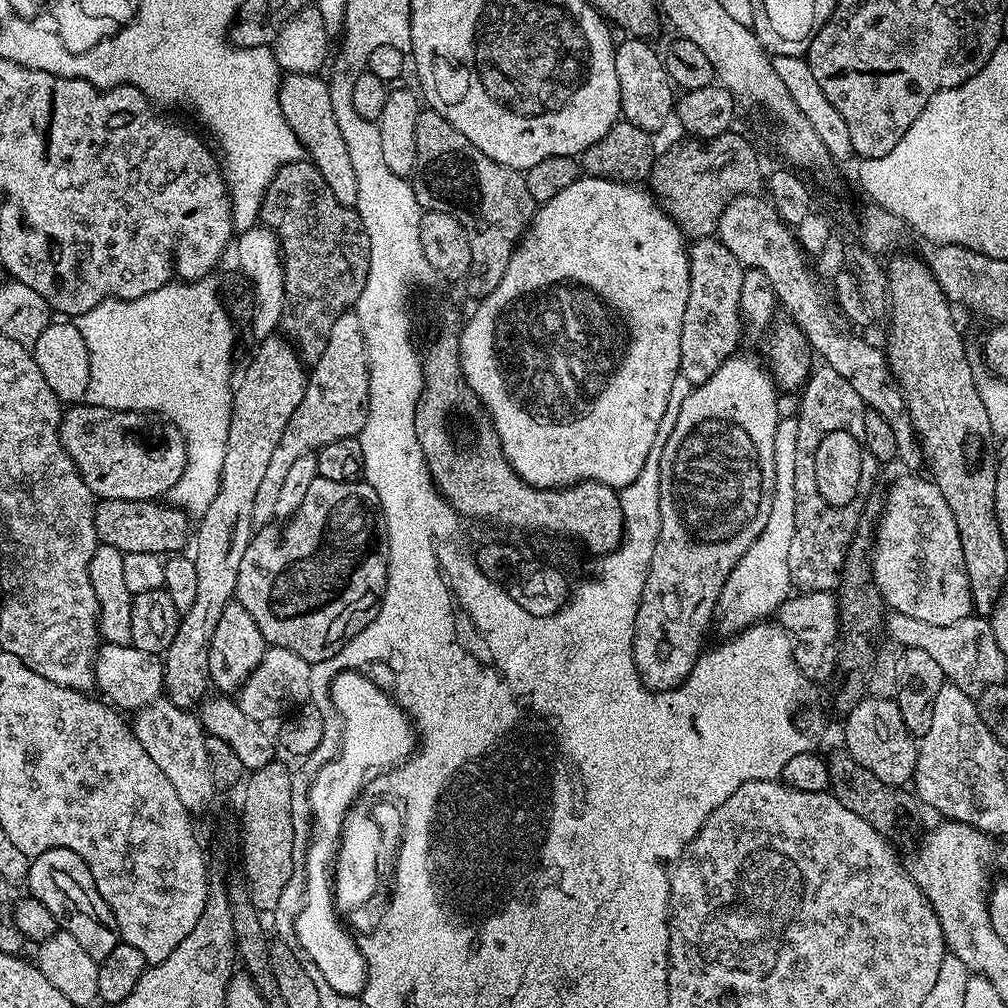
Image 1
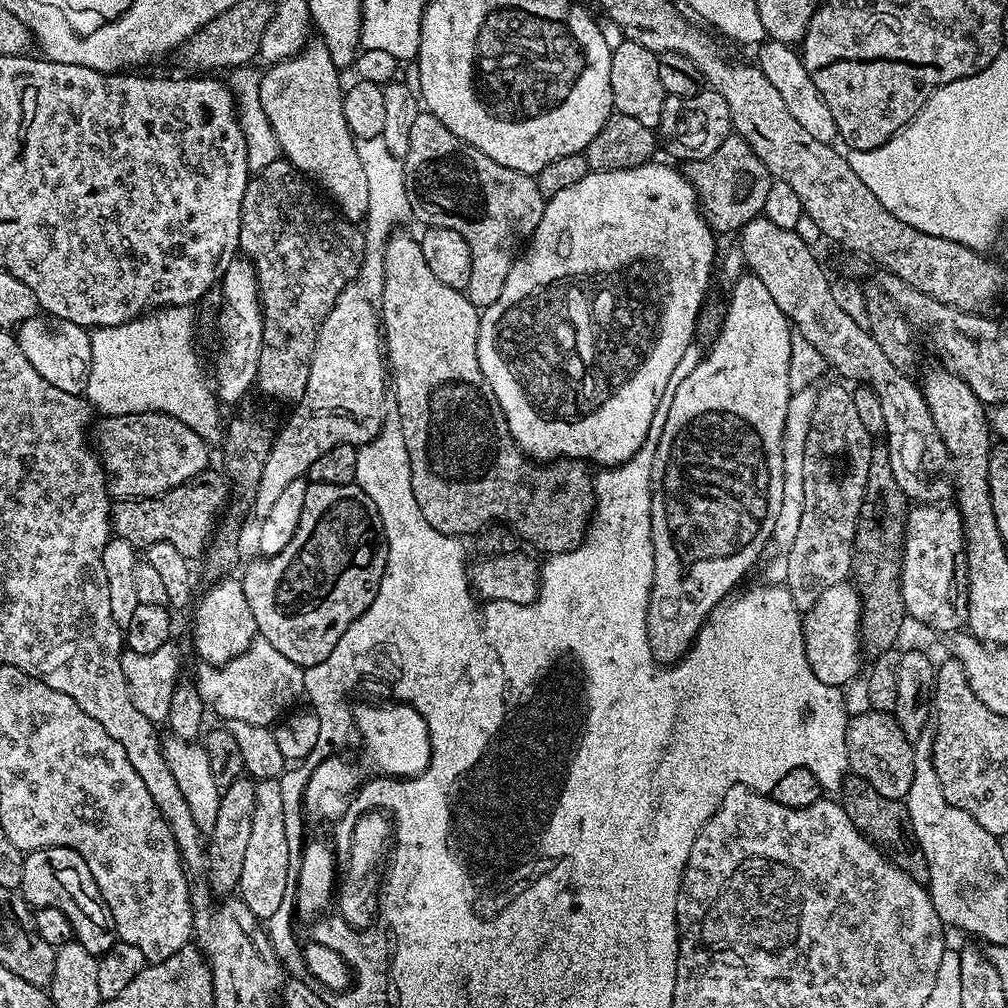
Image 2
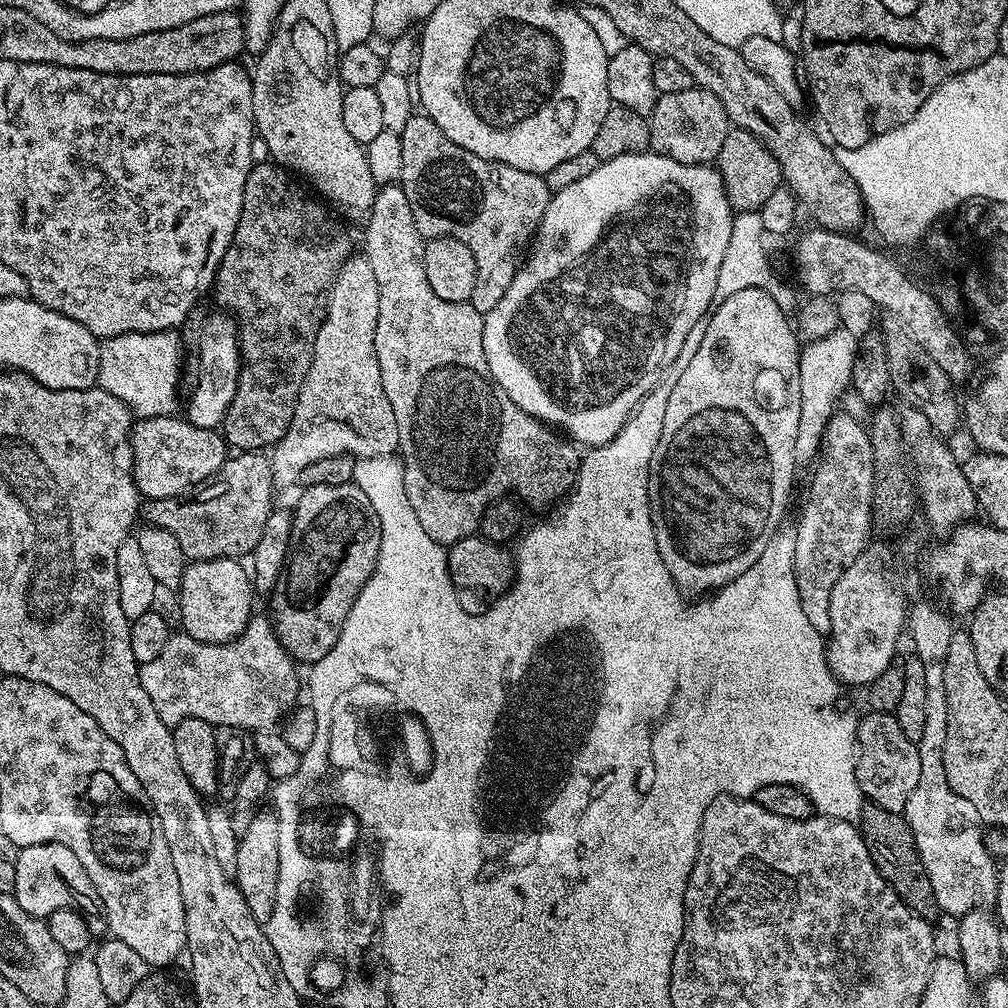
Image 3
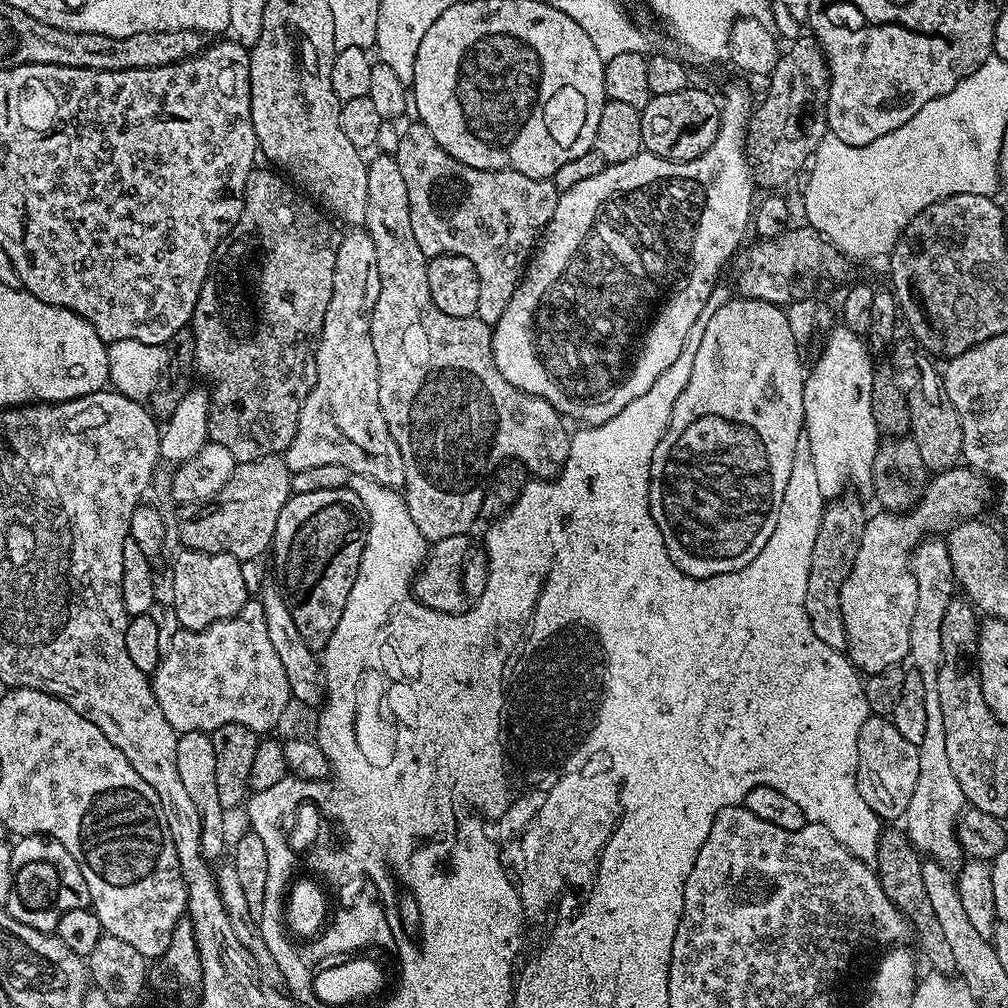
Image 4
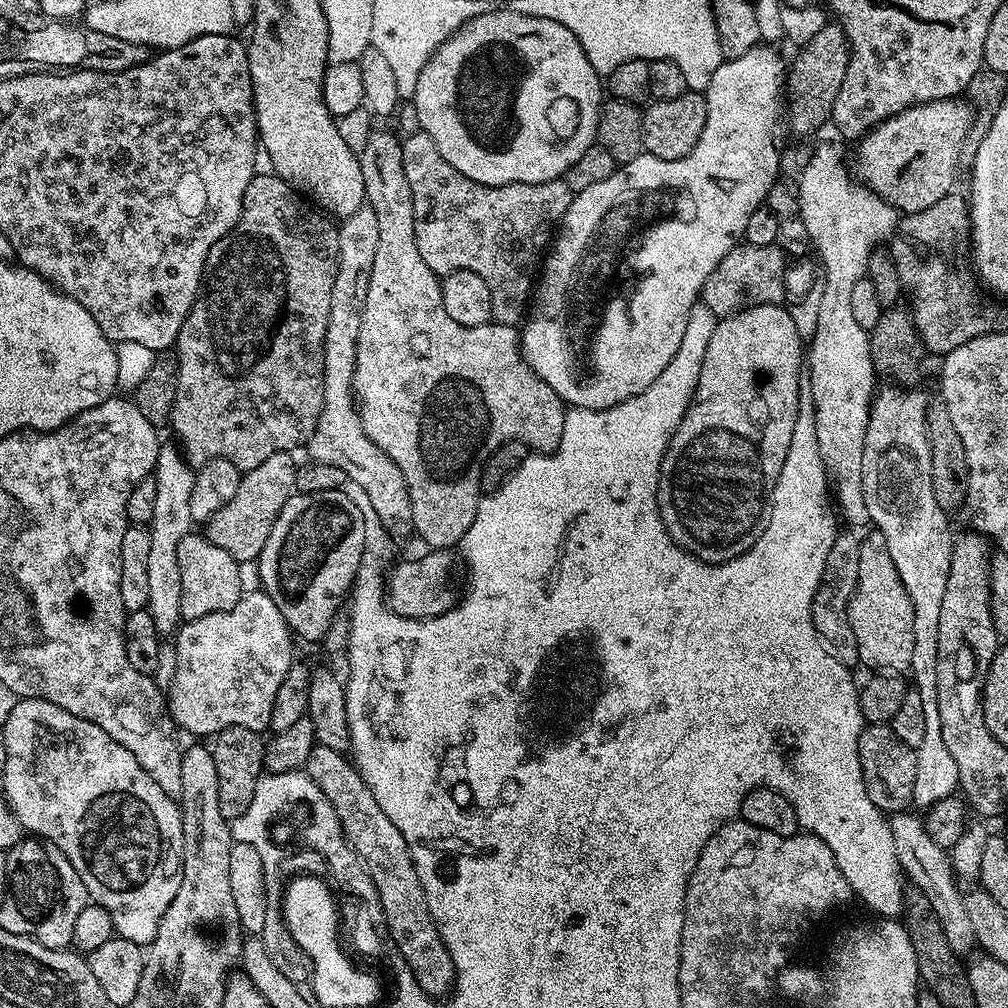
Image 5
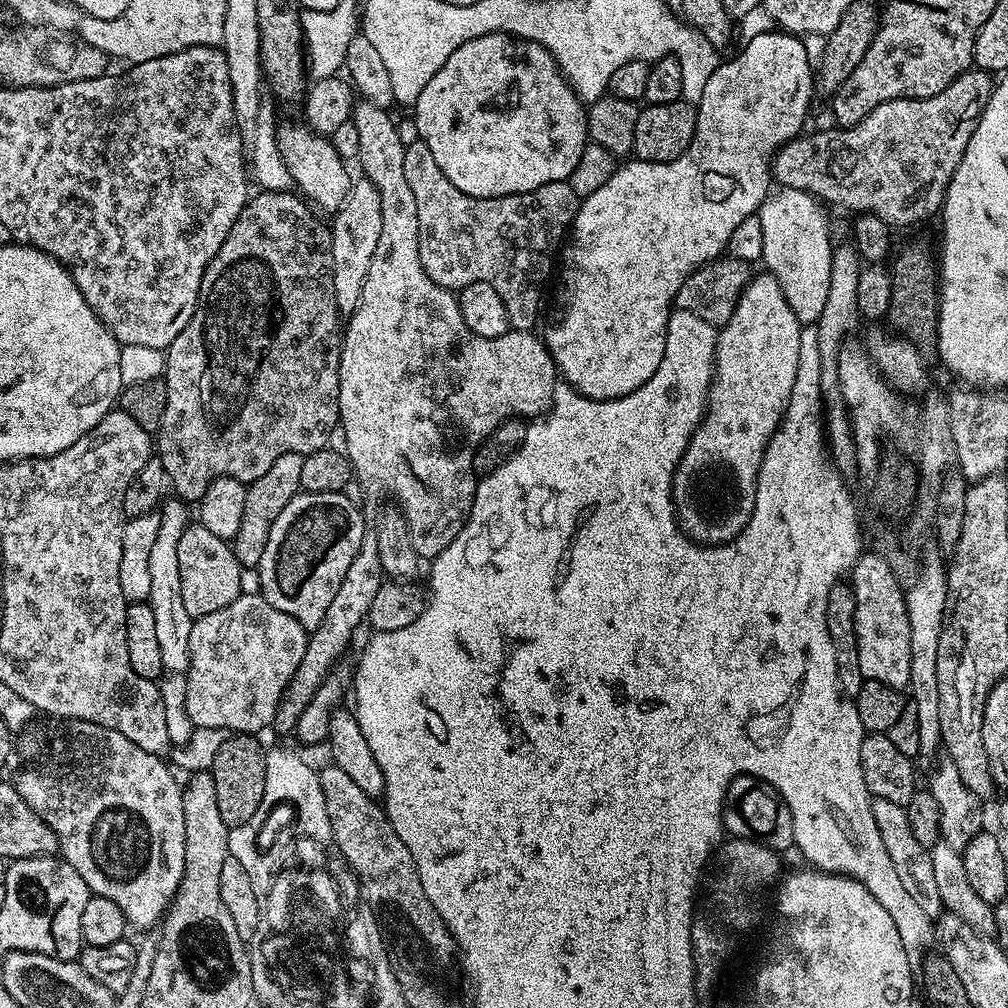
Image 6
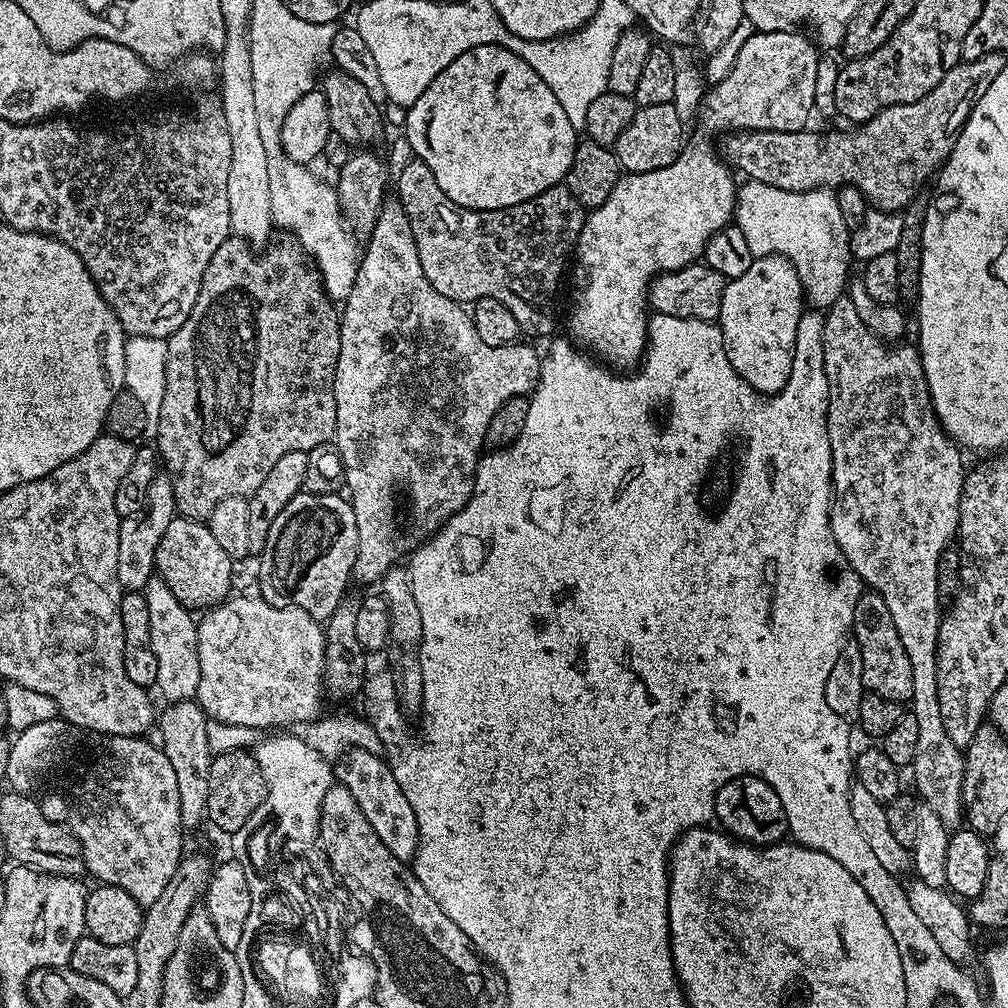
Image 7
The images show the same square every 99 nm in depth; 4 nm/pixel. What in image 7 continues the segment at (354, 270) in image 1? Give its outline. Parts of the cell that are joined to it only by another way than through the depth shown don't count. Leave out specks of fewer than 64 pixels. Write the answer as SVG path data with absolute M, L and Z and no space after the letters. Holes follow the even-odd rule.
M232 234L210 258L194 310L182 322L182 326L173 336L169 336L166 354L166 394L162 398L162 410L155 417L156 441L159 459L166 467L167 475L172 477L176 511L191 520L207 521L208 516L227 496L251 497L252 493L266 482L270 470L274 470L278 458L291 452L309 452L314 446L329 443L336 435L336 403L334 402L334 374L340 353L340 312L331 296L324 290L319 271L310 263L309 257L299 247L288 244L276 244L265 247L261 256L255 256L248 241Z

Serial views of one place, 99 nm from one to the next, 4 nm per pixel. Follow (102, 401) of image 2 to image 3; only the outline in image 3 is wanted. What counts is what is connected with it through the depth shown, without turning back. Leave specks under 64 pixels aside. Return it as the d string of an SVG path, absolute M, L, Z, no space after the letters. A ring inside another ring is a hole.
M175 331L131 332L107 337L100 346L99 387L118 398L137 417L171 416L176 409L176 387L180 384L180 340Z

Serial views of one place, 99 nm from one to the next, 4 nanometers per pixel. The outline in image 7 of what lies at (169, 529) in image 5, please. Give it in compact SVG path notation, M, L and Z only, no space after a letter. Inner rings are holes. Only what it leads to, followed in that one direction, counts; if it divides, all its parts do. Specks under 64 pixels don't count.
M159 578L144 587L146 606L150 609L150 646L154 646L154 658L158 658L158 678L155 687L165 696L165 701L193 699L198 690L200 667L198 666L197 621L182 601L174 598L174 590Z

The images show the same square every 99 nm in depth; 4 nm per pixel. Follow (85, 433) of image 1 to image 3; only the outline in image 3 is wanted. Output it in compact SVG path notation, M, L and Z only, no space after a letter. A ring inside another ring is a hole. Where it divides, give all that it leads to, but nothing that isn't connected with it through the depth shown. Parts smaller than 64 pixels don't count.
M145 416L133 423L132 477L141 497L148 500L179 497L193 485L203 485L229 459L229 445L217 429L194 426L187 418L178 417Z

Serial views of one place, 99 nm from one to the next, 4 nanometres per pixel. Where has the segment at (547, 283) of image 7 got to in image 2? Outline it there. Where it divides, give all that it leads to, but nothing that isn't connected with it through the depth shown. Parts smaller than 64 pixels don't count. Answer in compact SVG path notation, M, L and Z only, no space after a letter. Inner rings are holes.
M421 110L418 118L414 118L414 127L410 130L410 150L406 150L402 159L411 215L417 216L421 225L458 230L458 234L466 238L472 259L470 282L466 289L468 301L481 310L494 306L494 302L502 298L502 286L506 286L506 274L510 274L510 266L514 266L516 257L532 239L538 222L542 222L546 198L538 190L535 175L510 170L510 166L498 166L494 158L486 158L482 150L458 138L458 134L450 134L450 130L442 126L437 116L427 110Z

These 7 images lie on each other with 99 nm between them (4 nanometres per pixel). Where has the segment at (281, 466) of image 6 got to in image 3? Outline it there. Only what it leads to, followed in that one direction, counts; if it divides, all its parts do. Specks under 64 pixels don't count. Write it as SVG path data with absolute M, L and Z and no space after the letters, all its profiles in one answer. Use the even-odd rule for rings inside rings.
M260 450L241 451L225 460L224 465L212 475L211 480L197 487L187 498L171 496L161 500L148 500L143 505L142 516L143 519L145 516L148 524L158 526L162 530L170 530L170 534L178 538L178 546L182 546L182 554L189 561L217 560L223 556L244 558L252 553L254 546L258 546L258 538L262 538L262 530L266 530L266 518L270 518L274 510L272 492L274 493L271 459Z

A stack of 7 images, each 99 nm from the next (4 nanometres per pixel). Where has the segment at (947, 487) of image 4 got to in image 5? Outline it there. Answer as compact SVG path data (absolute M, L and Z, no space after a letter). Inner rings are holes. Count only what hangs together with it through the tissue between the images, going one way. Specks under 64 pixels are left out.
M875 530L869 531L861 539L860 542L860 553L858 554L858 582L856 583L856 593L852 595L852 601L848 607L848 617L850 618L850 626L854 630L854 638L858 638L858 654L860 655L860 664L863 667L872 669L868 670L883 670L888 674L904 674L909 671L912 667L912 659L914 658L914 606L910 602L910 594L906 594L906 586L902 586L900 581L900 575L898 570L894 566L894 562L890 558L890 550L886 546L886 538L882 533Z

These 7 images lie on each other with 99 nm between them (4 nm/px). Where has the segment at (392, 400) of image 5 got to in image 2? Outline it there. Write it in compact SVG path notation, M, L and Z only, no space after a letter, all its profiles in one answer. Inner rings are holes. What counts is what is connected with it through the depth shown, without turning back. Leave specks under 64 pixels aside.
M397 231L389 236L388 243L384 245L384 293L378 298L378 306L382 311L382 336L386 341L386 360L390 365L390 376L396 379L396 392L394 388L394 404L400 410L398 423L406 450L410 454L410 480L414 490L414 498L418 502L418 510L422 510L422 516L430 526L446 534L447 536L459 536L468 538L468 535L479 534L493 522L503 522L507 527L513 529L521 541L533 544L541 548L544 554L555 554L557 552L569 552L580 547L588 529L592 523L594 509L596 507L596 485L594 483L594 472L585 461L569 460L561 458L551 462L537 462L529 458L521 450L518 442L508 432L506 414L498 402L492 387L486 382L482 374L482 366L478 366L478 330L480 329L481 309L474 307L468 301L467 295L461 289L446 286L446 282L438 282L438 277L432 273L430 266L426 266L426 258L422 258L420 241L414 235L407 236L406 233Z

